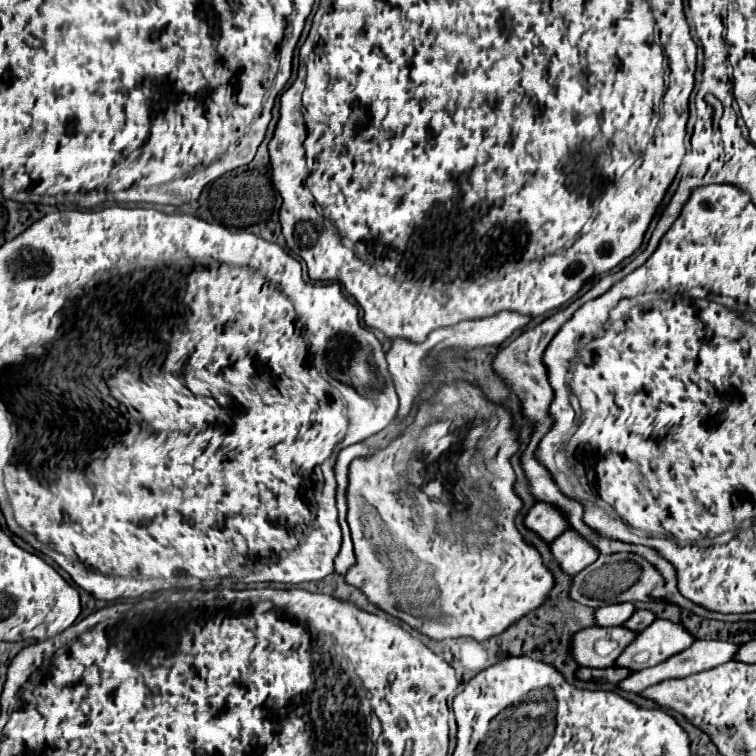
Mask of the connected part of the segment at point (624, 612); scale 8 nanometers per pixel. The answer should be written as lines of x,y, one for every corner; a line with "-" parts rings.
608,604
596,610
596,624
598,626
622,626
634,614
634,604

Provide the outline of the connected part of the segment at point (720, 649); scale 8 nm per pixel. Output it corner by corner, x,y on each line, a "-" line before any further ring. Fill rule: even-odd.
696,640
690,648
686,648
680,654
674,654
672,658
630,674
626,680
622,680
618,686
628,692
644,692
648,686
658,684
668,678
684,678
696,672
704,672
710,668
716,668
718,664
730,662
736,652
738,644
724,642
724,640

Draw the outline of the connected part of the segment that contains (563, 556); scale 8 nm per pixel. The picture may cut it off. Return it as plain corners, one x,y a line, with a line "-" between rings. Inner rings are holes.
568,528
552,542
552,556
564,572
576,574
590,566
598,558
598,552
574,528

